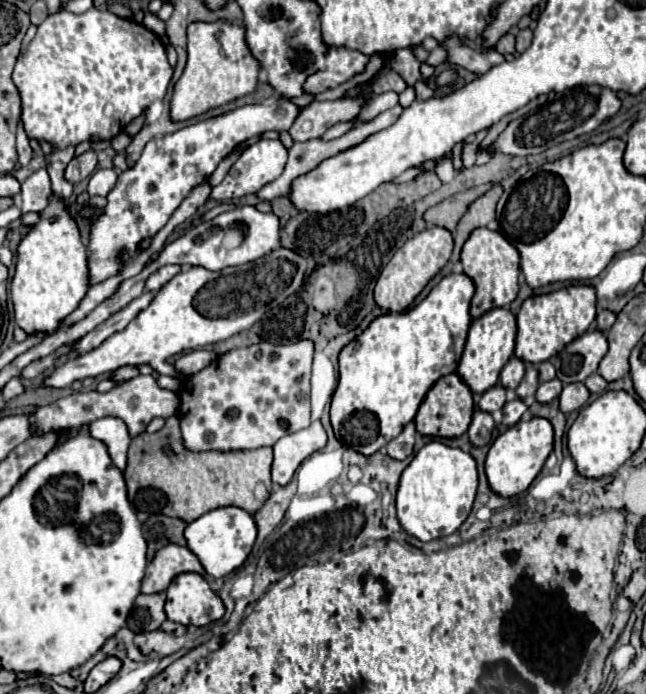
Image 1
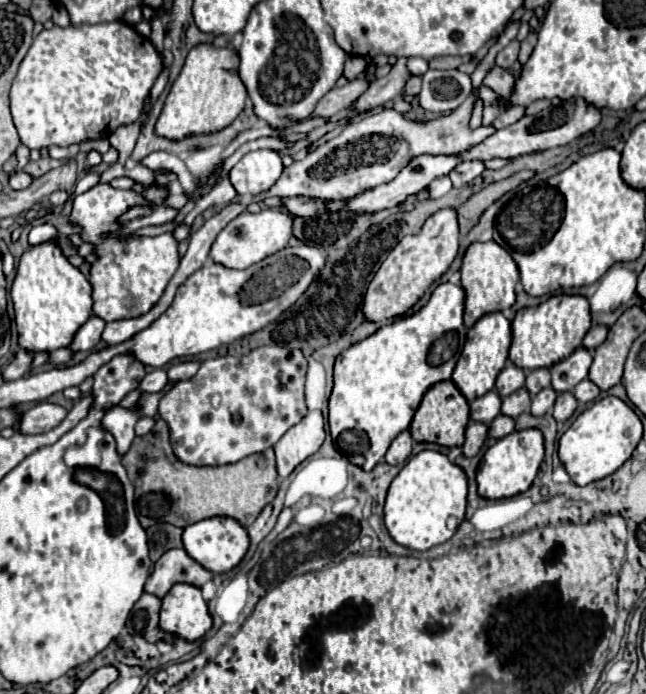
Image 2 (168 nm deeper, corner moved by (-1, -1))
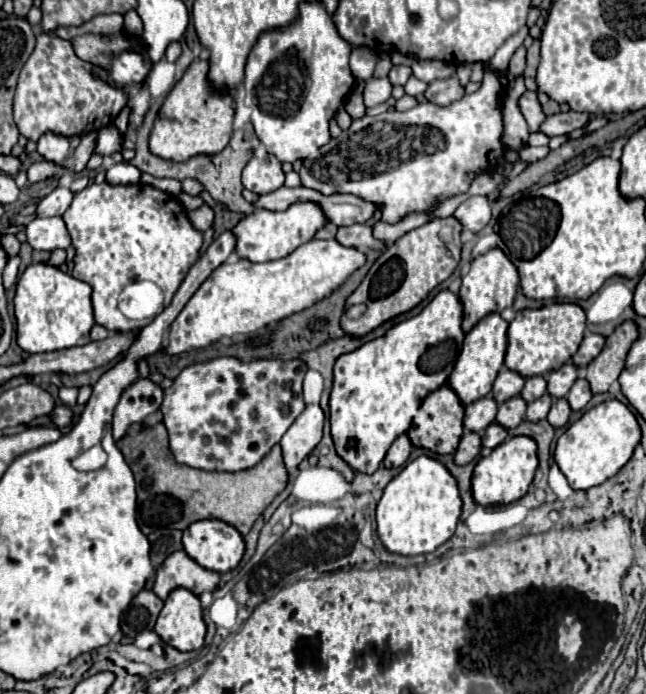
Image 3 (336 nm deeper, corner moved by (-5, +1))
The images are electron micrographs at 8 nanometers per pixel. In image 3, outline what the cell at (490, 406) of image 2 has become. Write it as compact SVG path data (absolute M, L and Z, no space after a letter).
M482 397L464 407L464 427L474 433L482 433L496 419L496 401L492 397Z

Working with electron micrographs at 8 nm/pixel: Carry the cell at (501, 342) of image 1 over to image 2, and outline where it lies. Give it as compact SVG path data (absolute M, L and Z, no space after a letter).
M500 311L484 315L482 319L478 319L474 327L468 329L462 355L452 373L452 381L468 401L474 401L476 397L482 397L484 393L494 389L498 371L502 371L502 367L506 365L510 343L512 343L512 327L510 321Z

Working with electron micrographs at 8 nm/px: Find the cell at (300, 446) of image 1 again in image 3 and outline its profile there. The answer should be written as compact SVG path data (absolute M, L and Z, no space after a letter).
M306 405L306 409L298 415L298 419L290 425L290 429L284 433L280 441L288 471L296 469L300 461L306 459L310 451L318 445L318 441L322 439L322 427L324 413L320 405Z

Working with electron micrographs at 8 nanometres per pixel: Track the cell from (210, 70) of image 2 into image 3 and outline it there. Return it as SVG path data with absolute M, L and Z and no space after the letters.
M196 59L184 77L166 95L166 101L154 121L150 135L150 151L166 161L188 161L196 155L220 153L232 135L234 121L234 99L226 93L214 91L208 81L208 61Z

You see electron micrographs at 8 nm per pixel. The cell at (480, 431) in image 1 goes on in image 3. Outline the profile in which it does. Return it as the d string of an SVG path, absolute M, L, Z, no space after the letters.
M464 431L460 445L454 453L454 463L456 465L468 465L470 461L474 461L480 455L482 443L480 443L480 435L472 433L472 431Z

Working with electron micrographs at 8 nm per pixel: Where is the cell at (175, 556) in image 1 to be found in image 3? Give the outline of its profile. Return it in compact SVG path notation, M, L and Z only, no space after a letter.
M174 551L156 571L154 593L160 599L166 599L172 589L184 587L194 595L202 595L204 591L214 591L220 583L220 575L200 567L194 559L186 555L186 551Z

